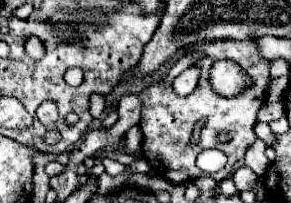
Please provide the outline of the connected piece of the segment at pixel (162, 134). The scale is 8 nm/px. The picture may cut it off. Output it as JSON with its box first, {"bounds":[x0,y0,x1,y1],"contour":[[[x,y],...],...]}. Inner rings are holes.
{"bounds":[140,40,270,184],"contour":[[[218,40],[218,42],[208,42],[208,44],[200,44],[200,48],[206,52],[206,58],[202,62],[198,62],[198,66],[202,68],[198,86],[194,90],[194,94],[186,96],[186,98],[178,98],[172,90],[172,86],[168,84],[154,84],[146,90],[142,90],[142,122],[140,122],[140,130],[144,134],[144,142],[142,142],[142,154],[146,156],[148,164],[152,166],[152,172],[168,182],[174,184],[186,184],[192,178],[200,178],[200,176],[212,176],[216,182],[224,180],[226,176],[232,174],[232,168],[244,160],[244,152],[248,146],[254,144],[256,134],[254,134],[254,124],[256,124],[256,114],[264,102],[264,92],[270,80],[270,62],[264,60],[258,54],[258,48],[254,46],[252,40]],[[216,60],[232,60],[236,62],[252,80],[252,86],[242,90],[240,94],[236,94],[234,98],[224,98],[220,94],[216,94],[212,90],[210,82],[210,68]],[[206,118],[206,126],[200,130],[200,140],[196,146],[188,146],[192,140],[192,132],[194,132],[194,124],[198,120]],[[228,130],[232,140],[226,144],[220,144],[216,140],[216,134]],[[206,148],[218,148],[220,152],[226,154],[228,162],[226,166],[216,172],[216,174],[206,174],[196,166],[196,156],[198,152],[206,150]]]}

